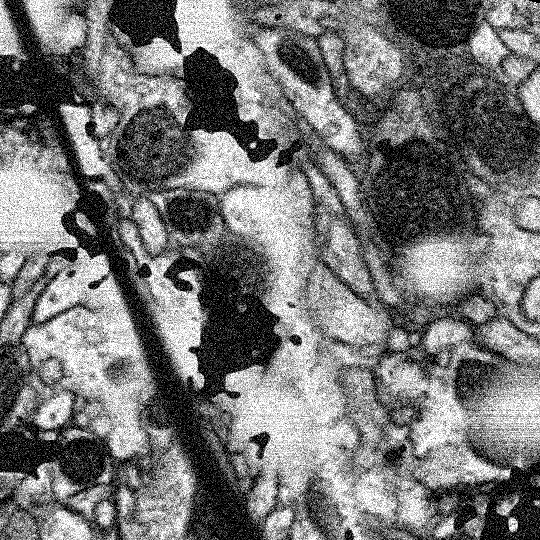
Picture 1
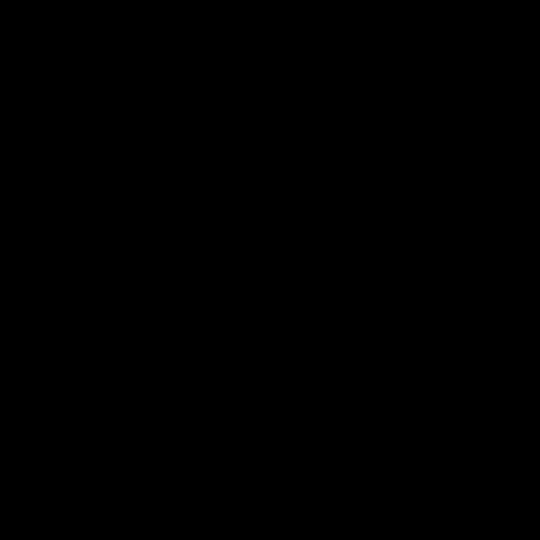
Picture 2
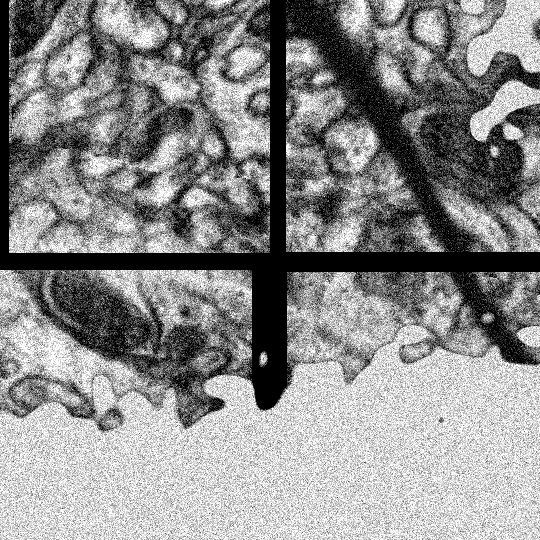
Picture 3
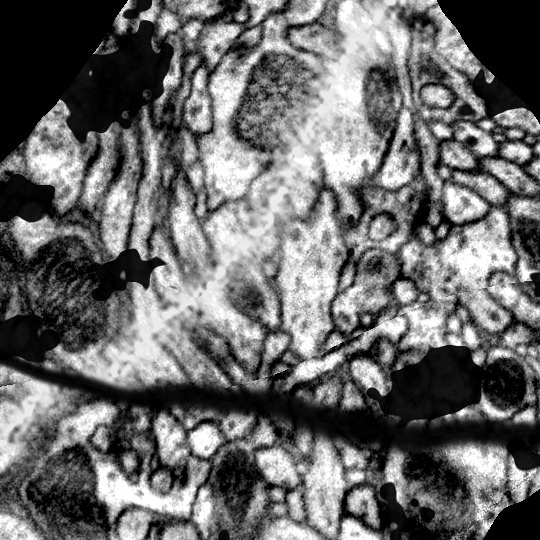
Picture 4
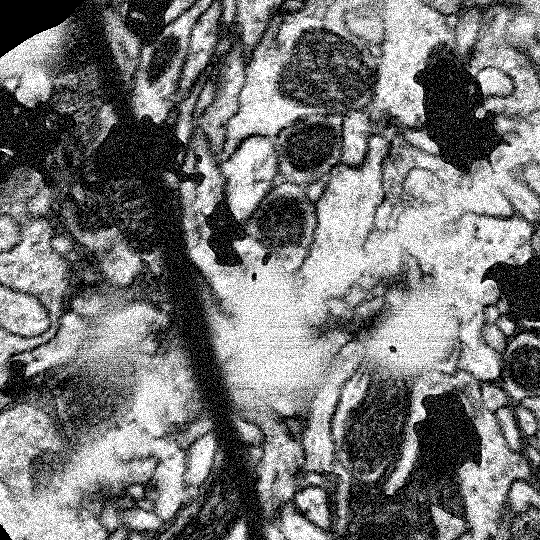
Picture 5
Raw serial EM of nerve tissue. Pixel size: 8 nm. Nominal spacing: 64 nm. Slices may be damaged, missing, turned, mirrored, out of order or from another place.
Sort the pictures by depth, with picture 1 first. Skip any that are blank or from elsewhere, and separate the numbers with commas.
1, 5, 4, 3

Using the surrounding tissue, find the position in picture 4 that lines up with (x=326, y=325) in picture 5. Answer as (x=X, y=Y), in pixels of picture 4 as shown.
(x=295, y=386)

